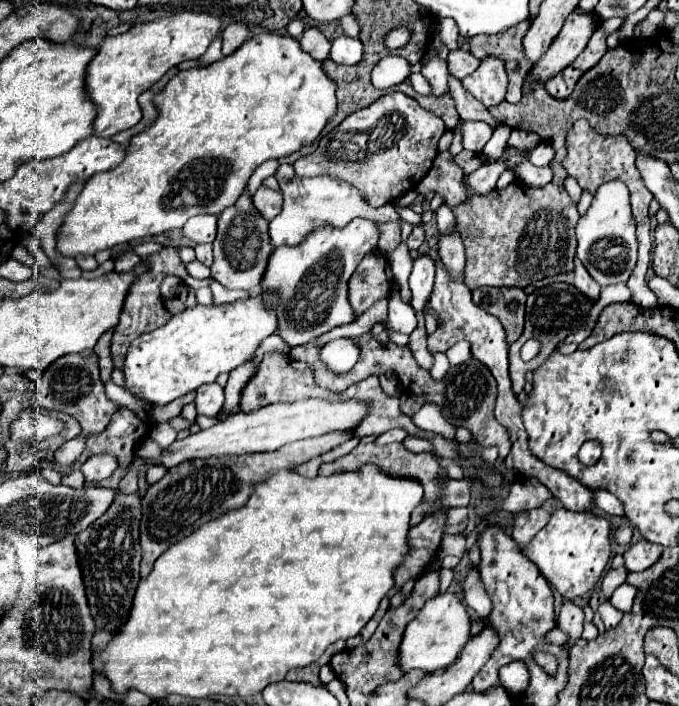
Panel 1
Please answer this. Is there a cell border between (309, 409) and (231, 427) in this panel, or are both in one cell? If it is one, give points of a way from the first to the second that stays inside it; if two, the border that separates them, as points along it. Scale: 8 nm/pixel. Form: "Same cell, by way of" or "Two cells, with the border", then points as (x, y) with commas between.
Same cell, by way of (270, 417)

